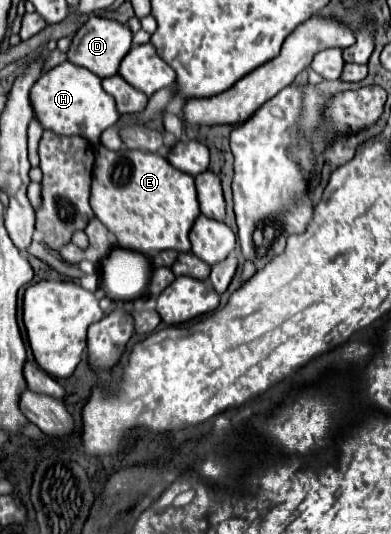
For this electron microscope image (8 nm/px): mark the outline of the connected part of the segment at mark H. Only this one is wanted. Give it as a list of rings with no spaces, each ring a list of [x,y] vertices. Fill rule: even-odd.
[[[63,62],[39,76],[35,88],[31,88],[31,106],[43,130],[59,136],[83,136],[91,144],[97,144],[101,132],[119,120],[115,100],[101,88],[101,78],[71,62]]]

